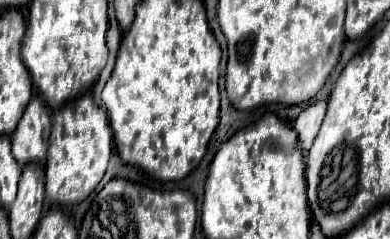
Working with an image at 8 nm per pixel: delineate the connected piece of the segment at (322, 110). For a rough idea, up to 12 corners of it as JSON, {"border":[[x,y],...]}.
{"border":[[326,100],[310,104],[292,128],[304,154],[310,150],[324,114]]}

